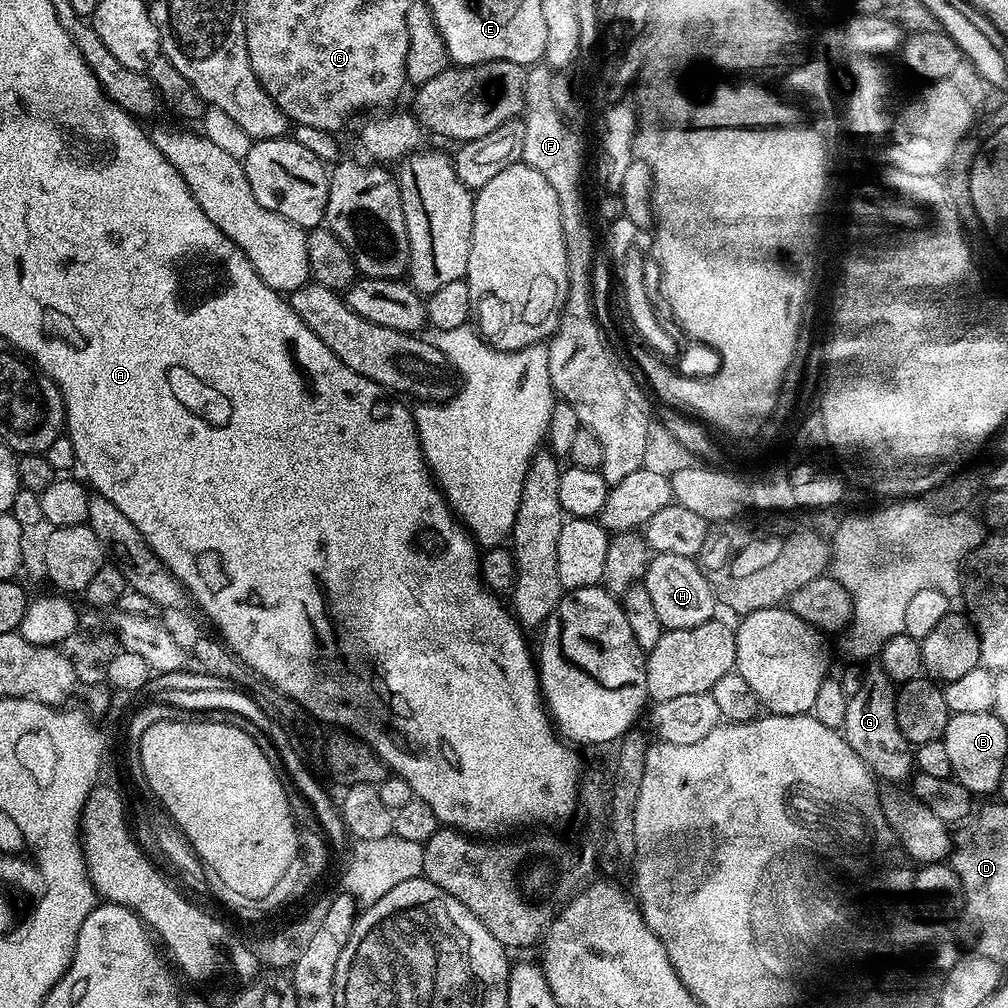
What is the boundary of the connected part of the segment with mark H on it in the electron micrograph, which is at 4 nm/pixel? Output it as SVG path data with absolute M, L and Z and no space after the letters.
M656 554L649 559L643 586L658 610L658 618L665 629L693 628L717 615L718 601L710 582L704 577L704 569L693 558L682 558L678 554Z

